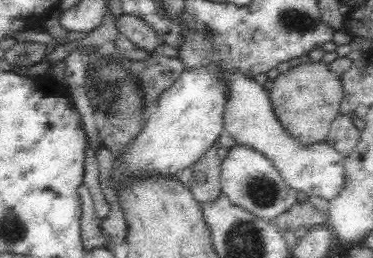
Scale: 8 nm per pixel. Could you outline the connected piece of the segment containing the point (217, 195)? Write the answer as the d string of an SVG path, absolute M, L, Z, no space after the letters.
M219 142L189 167L176 171L177 176L189 185L201 204L211 204L222 197L219 183L221 159L216 154L217 144Z

